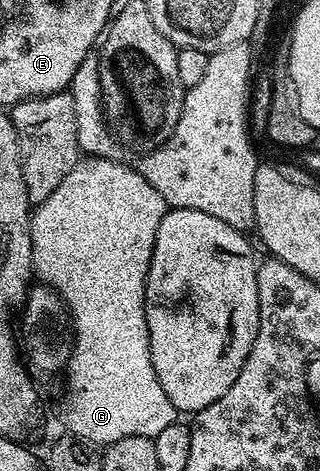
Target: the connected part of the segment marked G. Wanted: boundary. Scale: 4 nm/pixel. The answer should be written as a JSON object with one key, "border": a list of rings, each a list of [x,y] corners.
{"border":[[[102,155],[80,159],[79,163],[69,170],[65,182],[45,198],[43,204],[34,209],[31,217],[31,263],[36,277],[39,276],[44,285],[52,292],[59,293],[63,298],[67,311],[71,314],[73,325],[73,343],[71,357],[67,360],[65,377],[67,376],[67,393],[63,396],[63,420],[67,423],[66,431],[70,435],[86,440],[92,446],[106,446],[117,442],[121,438],[134,436],[149,436],[154,438],[165,430],[165,426],[176,423],[177,413],[173,402],[169,402],[169,394],[161,390],[161,382],[157,378],[157,370],[153,370],[153,358],[149,350],[149,330],[147,329],[147,315],[145,306],[147,302],[147,271],[151,265],[153,246],[157,238],[157,226],[161,226],[161,218],[169,211],[168,204],[163,201],[161,194],[153,188],[151,183],[140,174],[138,167],[129,168],[125,164],[118,164],[115,160],[103,160]]]}

